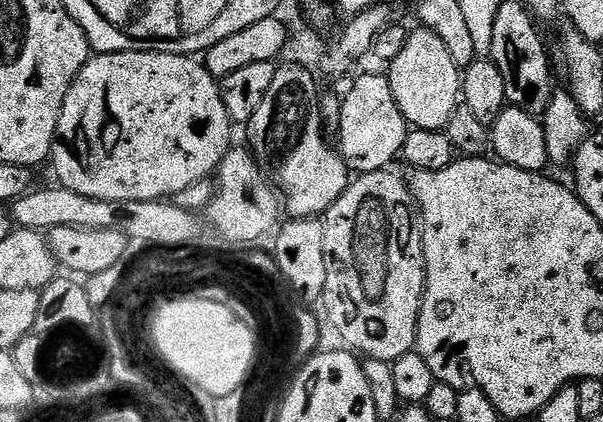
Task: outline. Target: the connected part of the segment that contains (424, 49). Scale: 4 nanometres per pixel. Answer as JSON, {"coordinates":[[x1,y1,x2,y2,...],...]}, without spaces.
{"coordinates":[[426,28,408,33,401,52,389,64,385,77,393,88,403,119,417,130,446,131,449,120,461,106,461,67,449,56,445,40]]}

